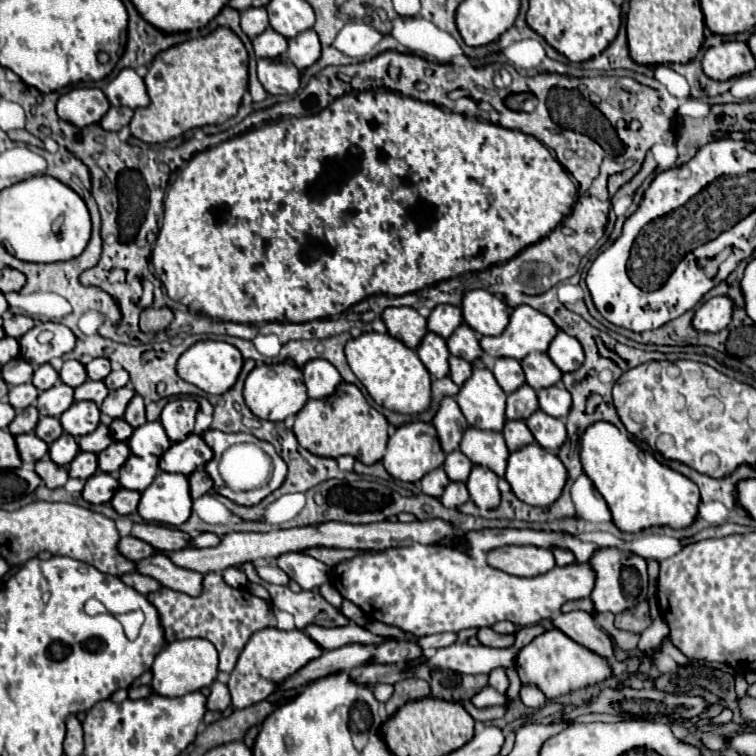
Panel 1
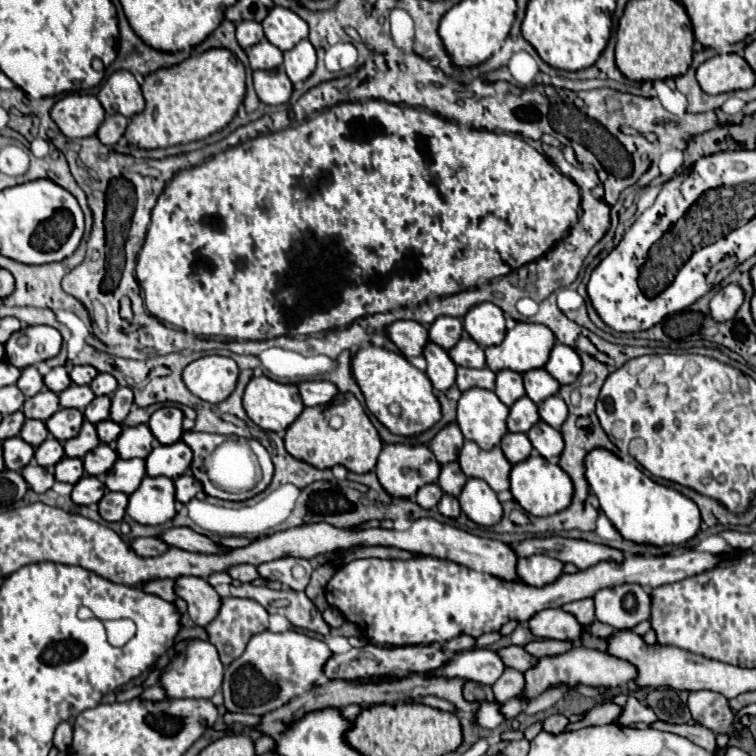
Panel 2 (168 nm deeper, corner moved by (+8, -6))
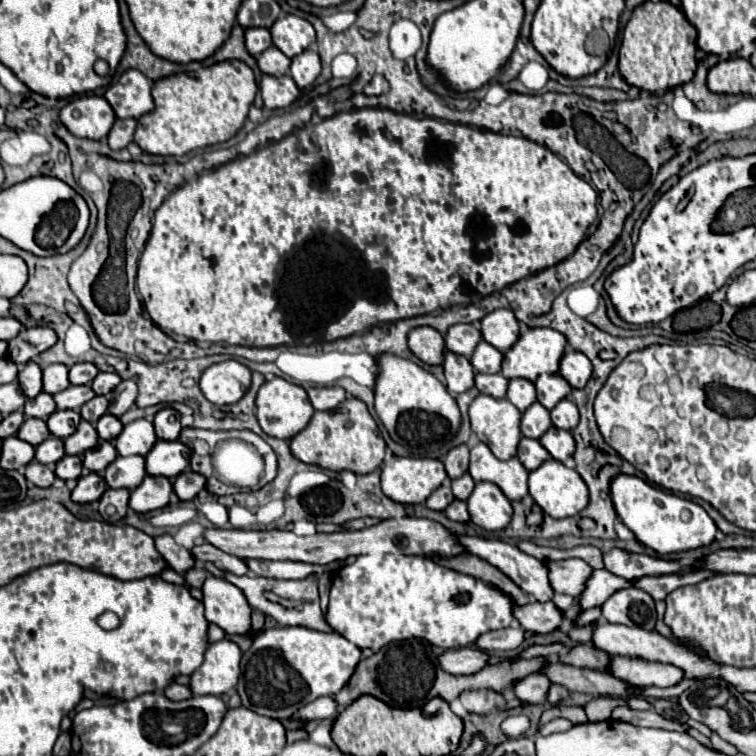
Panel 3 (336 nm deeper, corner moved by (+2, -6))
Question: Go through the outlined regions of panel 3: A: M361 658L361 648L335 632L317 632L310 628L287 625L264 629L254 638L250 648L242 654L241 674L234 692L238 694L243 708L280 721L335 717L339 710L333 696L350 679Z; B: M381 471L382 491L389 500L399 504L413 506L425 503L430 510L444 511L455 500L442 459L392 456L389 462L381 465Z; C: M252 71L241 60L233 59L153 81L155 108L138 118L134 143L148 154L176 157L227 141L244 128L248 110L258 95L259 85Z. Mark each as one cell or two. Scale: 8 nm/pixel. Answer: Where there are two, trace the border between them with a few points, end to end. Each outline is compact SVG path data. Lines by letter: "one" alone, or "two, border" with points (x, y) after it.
A: two, border (332, 697), (325, 695), (312, 699), (302, 705), (289, 718)
B: two, border (448, 479), (435, 490), (425, 502)
C: one

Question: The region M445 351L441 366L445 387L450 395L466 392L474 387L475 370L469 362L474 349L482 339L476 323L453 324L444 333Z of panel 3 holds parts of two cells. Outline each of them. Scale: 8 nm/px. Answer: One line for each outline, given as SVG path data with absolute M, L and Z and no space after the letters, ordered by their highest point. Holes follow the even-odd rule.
M458 323L453 324L444 333L445 349L461 354L465 358L472 356L478 342L482 339L482 333L479 331L476 323Z
M445 349L441 363L445 377L445 387L450 395L466 392L474 387L475 370L469 359Z

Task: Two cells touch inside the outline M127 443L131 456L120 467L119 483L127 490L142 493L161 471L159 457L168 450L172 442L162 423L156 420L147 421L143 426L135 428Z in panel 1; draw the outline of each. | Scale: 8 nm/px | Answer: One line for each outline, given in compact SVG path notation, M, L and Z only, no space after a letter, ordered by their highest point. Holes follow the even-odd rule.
M159 420L147 421L143 426L135 428L127 443L131 454L141 457L161 457L172 444Z
M131 454L120 467L119 483L127 490L142 493L152 484L159 471L161 471L159 457L153 455L141 457Z

